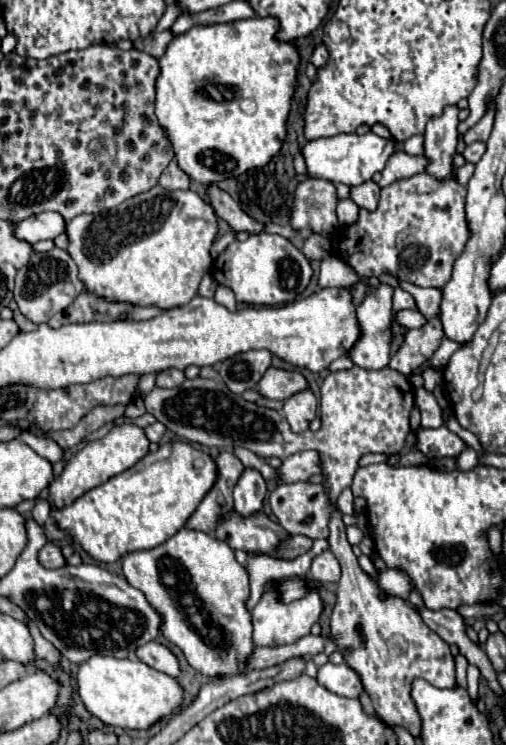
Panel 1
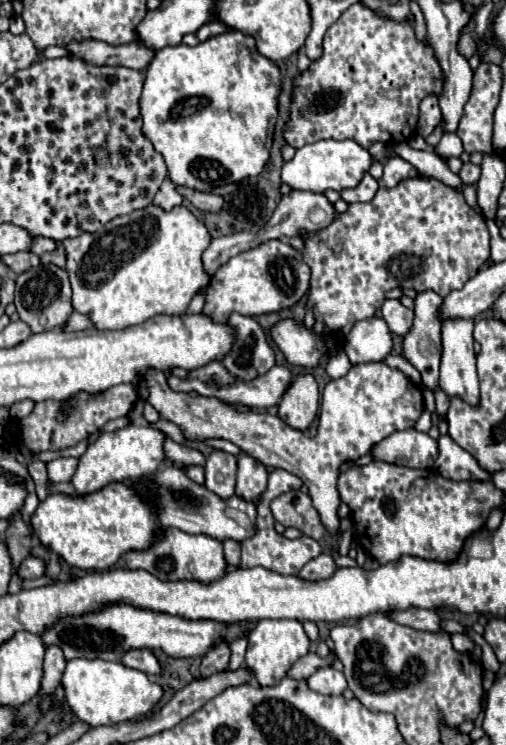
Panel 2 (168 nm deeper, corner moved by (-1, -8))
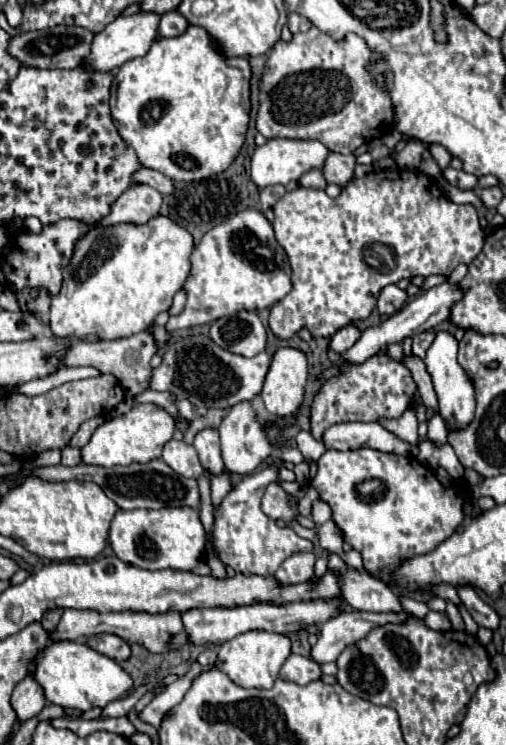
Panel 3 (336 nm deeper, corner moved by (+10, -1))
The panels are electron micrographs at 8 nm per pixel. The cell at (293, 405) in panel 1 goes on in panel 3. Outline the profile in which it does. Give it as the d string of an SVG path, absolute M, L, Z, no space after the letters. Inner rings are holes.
M283 347L277 349L261 397L271 415L289 417L303 403L307 385L307 359L299 349Z

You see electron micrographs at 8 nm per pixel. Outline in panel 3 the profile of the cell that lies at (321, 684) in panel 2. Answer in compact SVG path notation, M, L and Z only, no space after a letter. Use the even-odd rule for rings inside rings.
M289 655L279 673L281 679L293 681L297 685L307 685L311 681L317 681L321 679L321 675L323 675L321 667L313 659L301 655Z

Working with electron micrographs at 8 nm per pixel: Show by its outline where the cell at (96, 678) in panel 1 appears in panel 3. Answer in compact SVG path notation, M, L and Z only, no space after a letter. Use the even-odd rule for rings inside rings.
M53 641L35 657L35 679L45 689L49 703L61 705L65 709L89 711L91 707L105 709L109 701L117 701L129 693L133 679L107 655L97 653L89 645L73 641Z

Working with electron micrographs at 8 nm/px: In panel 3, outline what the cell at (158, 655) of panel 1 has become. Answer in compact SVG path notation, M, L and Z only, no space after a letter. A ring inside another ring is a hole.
M93 635L89 639L89 647L93 647L95 651L111 657L117 663L123 663L131 657L129 643L121 637L117 637L117 635Z

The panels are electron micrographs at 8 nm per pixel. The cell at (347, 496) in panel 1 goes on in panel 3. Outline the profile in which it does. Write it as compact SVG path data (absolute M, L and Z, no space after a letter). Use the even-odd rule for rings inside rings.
M317 499L317 501L313 503L311 517L313 517L313 521L315 521L317 525L323 525L325 521L329 521L329 519L331 519L331 507L329 507L329 503Z

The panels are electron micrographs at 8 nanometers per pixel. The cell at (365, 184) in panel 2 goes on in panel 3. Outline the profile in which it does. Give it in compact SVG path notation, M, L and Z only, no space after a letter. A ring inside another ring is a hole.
M331 153L329 161L325 161L323 177L327 179L327 183L335 183L345 189L355 177L355 155Z

